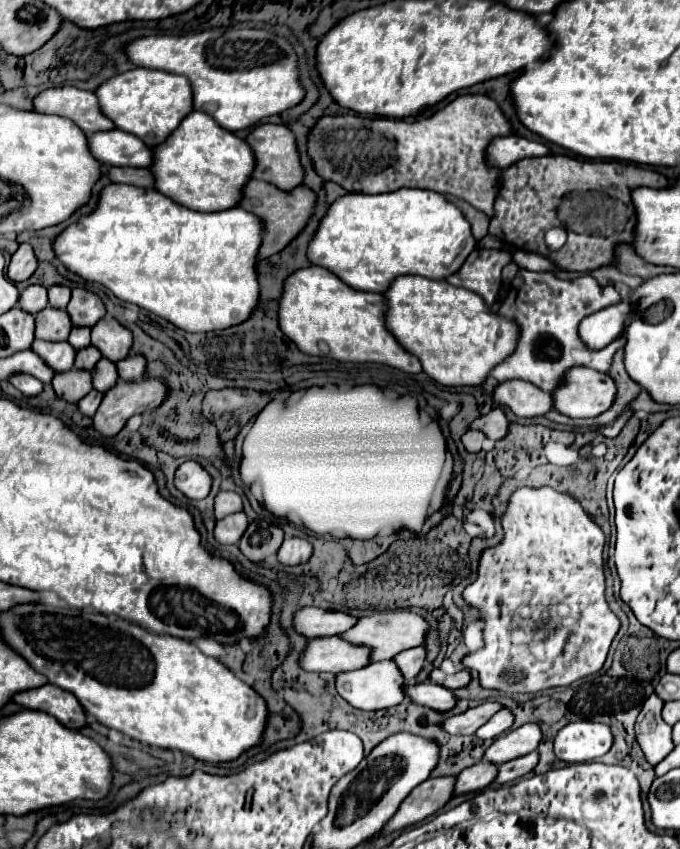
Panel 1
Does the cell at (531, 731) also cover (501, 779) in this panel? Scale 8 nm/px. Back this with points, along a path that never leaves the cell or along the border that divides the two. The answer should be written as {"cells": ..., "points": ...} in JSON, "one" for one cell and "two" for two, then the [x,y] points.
{"cells":"two","points":[[497,766],[500,766],[502,763],[505,763],[506,761],[511,761],[512,759],[523,757],[524,755],[528,755],[529,752],[537,750]]}

